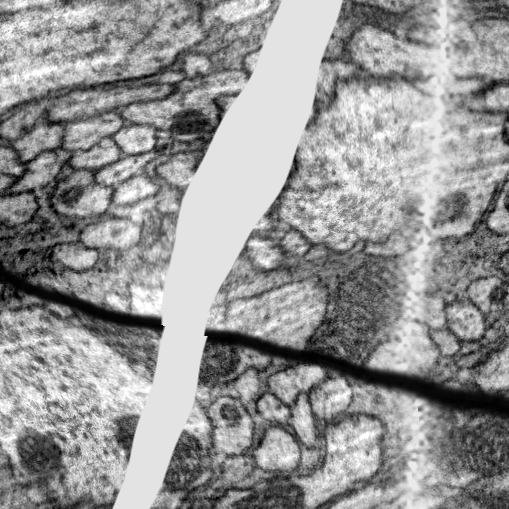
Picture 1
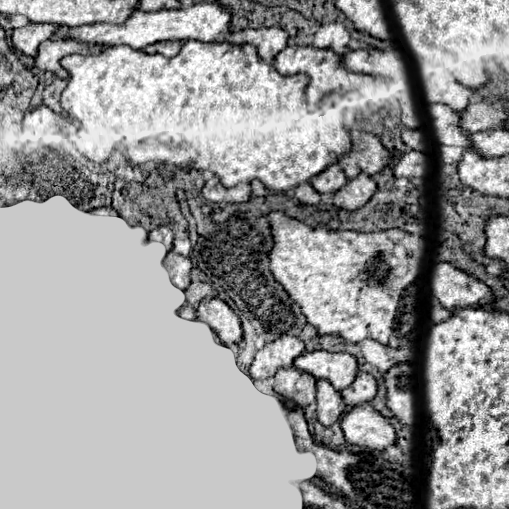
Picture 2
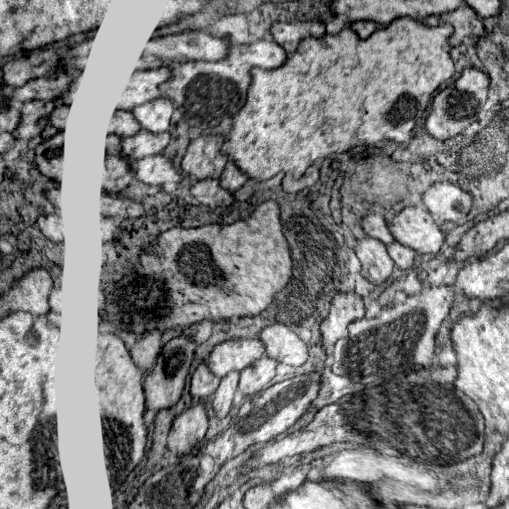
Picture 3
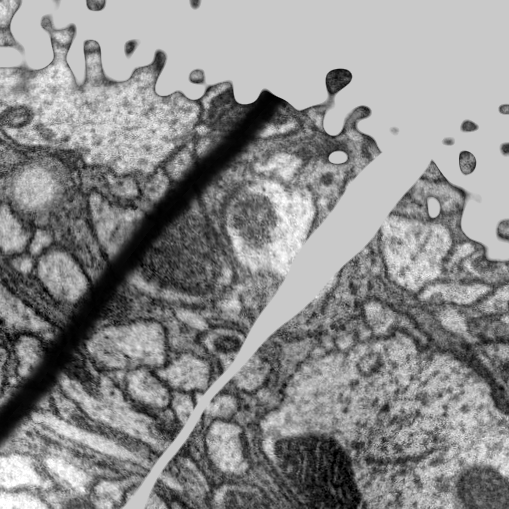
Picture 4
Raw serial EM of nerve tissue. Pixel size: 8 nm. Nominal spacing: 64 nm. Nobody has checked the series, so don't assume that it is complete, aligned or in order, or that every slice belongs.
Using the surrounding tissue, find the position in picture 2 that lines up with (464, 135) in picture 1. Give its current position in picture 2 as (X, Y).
(117, 72)

